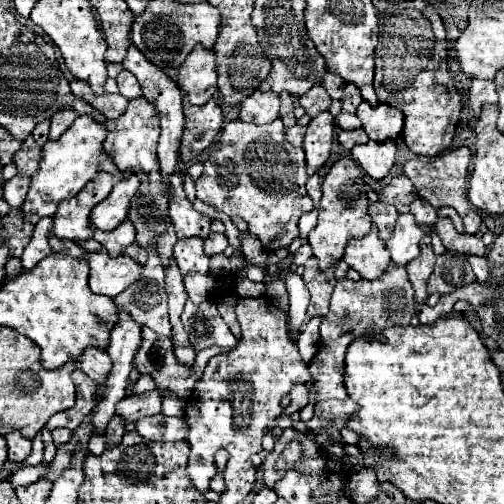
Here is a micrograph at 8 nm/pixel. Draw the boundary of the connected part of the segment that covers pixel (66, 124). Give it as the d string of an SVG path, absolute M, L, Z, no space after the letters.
M66 108L66 110L60 110L52 116L52 126L50 126L50 138L60 138L60 134L64 130L68 130L74 122L78 114L72 110L72 108Z

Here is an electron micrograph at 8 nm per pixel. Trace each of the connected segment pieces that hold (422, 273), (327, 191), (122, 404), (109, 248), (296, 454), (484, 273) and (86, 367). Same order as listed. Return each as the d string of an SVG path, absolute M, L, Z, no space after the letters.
M424 236L420 240L420 256L414 258L408 266L408 276L410 282L414 286L416 292L416 302L426 302L428 294L426 294L426 282L434 270L434 254L432 254L432 244L430 244L430 236Z
M342 158L334 162L330 172L324 176L322 198L318 206L318 224L308 234L308 244L312 246L312 254L318 260L318 268L326 270L332 264L340 262L348 240L362 238L362 234L368 234L370 228L372 222L368 216L368 198L364 192L362 170L350 158Z
M154 390L154 392L144 394L144 396L126 396L126 398L122 398L116 404L116 414L124 422L136 422L138 418L160 414L160 406L162 406L162 398Z
M124 220L118 228L110 232L102 232L102 230L94 232L94 240L100 242L110 256L120 256L122 250L134 242L134 236L136 236L136 228L130 220Z
M290 442L288 448L282 452L280 460L276 462L276 468L278 468L280 474L284 474L284 470L290 468L290 466L292 466L294 462L298 462L298 460L300 460L300 444L298 444L298 442Z
M466 254L466 258L468 258L468 262L472 264L472 270L474 270L476 278L484 282L484 280L488 278L488 264L486 264L486 258L478 258L478 256L470 256L470 254Z
M88 348L82 354L82 360L78 362L78 368L84 374L88 374L96 384L100 384L100 382L106 382L108 374L110 374L110 368L112 368L112 360L110 360L108 352L102 352L98 348Z

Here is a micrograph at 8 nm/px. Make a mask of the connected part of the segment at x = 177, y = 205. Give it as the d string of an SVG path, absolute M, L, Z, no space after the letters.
M176 172L170 180L168 186L172 190L172 200L170 200L170 208L168 208L168 216L174 224L174 232L180 238L192 238L192 236L200 236L200 238L208 238L210 234L210 218L202 216L200 212L196 212L190 204L190 200L184 194L182 188L182 176Z

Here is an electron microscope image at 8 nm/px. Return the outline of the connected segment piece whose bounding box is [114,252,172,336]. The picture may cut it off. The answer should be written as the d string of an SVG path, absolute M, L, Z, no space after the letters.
M148 254L148 264L142 268L140 278L114 298L116 306L132 316L134 322L152 328L160 336L170 336L172 326L168 320L168 298L164 290L164 268L160 258Z

